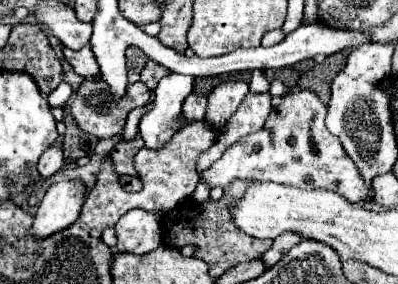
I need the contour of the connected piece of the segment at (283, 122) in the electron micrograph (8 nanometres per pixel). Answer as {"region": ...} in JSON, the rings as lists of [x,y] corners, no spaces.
{"region":[[[309,89],[293,91],[283,97],[281,105],[275,107],[265,121],[265,127],[245,135],[231,145],[209,169],[201,173],[201,181],[209,189],[227,189],[233,179],[265,179],[277,183],[289,183],[295,187],[321,187],[343,195],[349,203],[363,201],[369,193],[361,175],[347,159],[337,137],[325,129],[325,103]]]}

